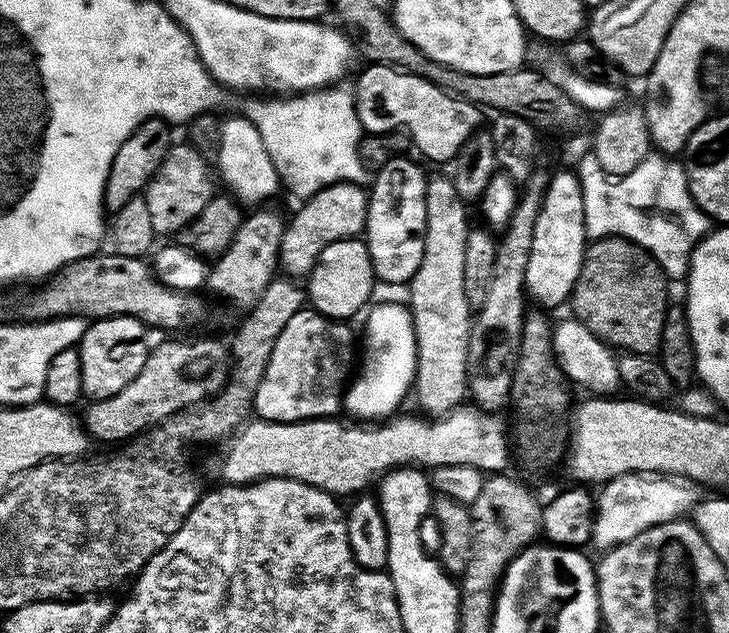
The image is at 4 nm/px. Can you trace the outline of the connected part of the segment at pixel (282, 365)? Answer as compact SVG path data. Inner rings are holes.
M303 306L278 334L269 356L264 377L256 392L255 415L276 424L295 424L301 420L322 420L337 415L344 403L348 371L352 368L352 332L343 320L330 320L311 306Z

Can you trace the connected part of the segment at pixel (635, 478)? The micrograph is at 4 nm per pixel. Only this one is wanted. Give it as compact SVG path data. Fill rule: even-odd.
M639 473L616 476L607 481L600 490L600 496L597 495L591 545L595 545L600 552L607 552L630 541L644 529L683 517L696 502L691 490L694 491L689 485L664 476L650 477Z

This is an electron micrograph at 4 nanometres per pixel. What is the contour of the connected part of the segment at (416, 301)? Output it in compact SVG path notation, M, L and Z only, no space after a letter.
M447 175L432 176L426 190L426 230L424 253L418 270L412 276L412 321L416 324L416 379L414 392L420 395L420 404L429 417L439 418L465 403L469 391L470 367L468 368L468 343L474 331L474 309L466 298L464 267L466 266L466 238L470 221L464 213L465 201L456 194L456 188Z

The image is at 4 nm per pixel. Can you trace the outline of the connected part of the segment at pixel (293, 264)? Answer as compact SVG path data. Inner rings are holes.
M329 184L307 197L303 203L287 221L280 247L279 267L283 271L285 268L284 272L292 278L307 277L330 242L350 240L363 233L368 213L368 192L359 184Z

